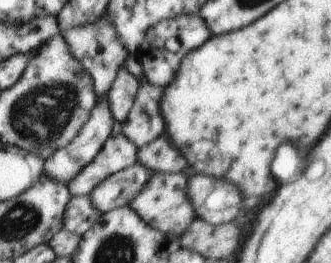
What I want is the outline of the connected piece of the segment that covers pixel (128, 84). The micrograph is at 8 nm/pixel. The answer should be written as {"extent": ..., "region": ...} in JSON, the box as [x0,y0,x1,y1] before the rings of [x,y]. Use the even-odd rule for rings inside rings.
{"extent":[109,65,139,121],"region":[[[121,65],[109,90],[110,109],[116,121],[125,121],[134,104],[138,88],[139,81],[125,69],[125,65]]]}

